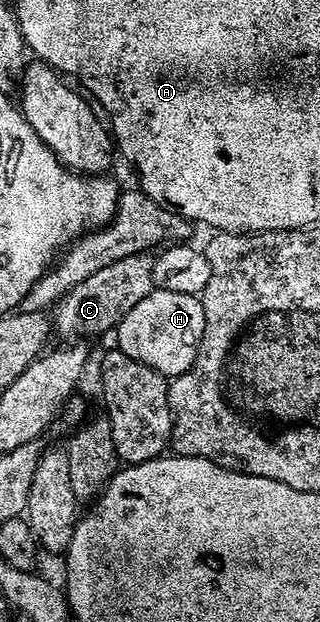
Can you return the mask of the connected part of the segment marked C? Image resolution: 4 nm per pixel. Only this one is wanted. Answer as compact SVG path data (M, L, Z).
M149 254L128 256L106 267L97 269L90 277L76 285L70 293L59 300L52 311L52 327L63 335L64 340L90 341L93 335L106 335L117 328L128 313L132 313L139 301L144 301L155 290L154 262Z

